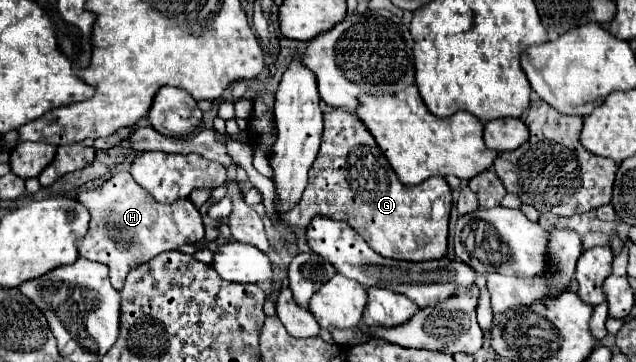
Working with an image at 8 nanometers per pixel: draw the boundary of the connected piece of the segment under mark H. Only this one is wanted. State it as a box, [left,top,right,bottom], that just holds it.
[77,170,205,290]

